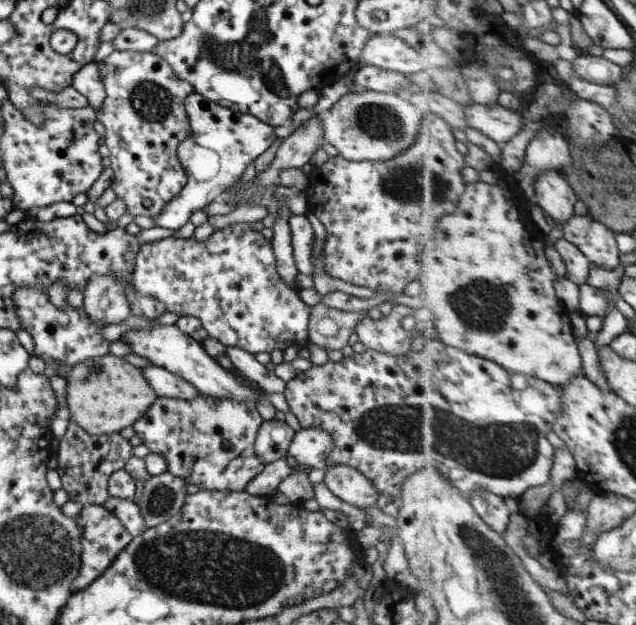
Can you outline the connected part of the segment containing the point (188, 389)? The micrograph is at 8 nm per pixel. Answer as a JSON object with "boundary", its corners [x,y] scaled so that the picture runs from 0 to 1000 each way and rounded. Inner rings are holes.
{"boundary":[[[237,584],[222,592],[250,635],[302,640],[311,634],[313,624],[305,616],[258,589]]]}

